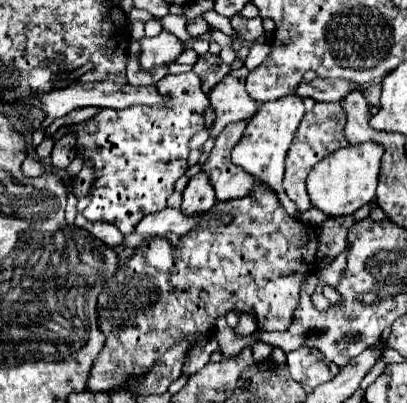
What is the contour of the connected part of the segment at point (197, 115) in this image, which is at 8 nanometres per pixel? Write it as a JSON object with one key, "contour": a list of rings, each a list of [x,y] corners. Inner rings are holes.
{"contour":[[[190,71],[182,75],[166,75],[158,81],[158,91],[168,93],[172,97],[170,105],[154,105],[154,107],[142,107],[134,105],[124,111],[112,111],[102,109],[96,117],[72,125],[62,127],[54,137],[62,137],[66,131],[72,131],[76,135],[76,147],[78,153],[84,155],[84,159],[90,159],[96,167],[96,189],[92,191],[92,203],[84,209],[84,217],[90,221],[106,221],[116,225],[122,233],[132,233],[136,229],[136,223],[144,219],[148,213],[156,213],[166,207],[168,195],[174,191],[174,183],[188,171],[188,155],[190,155],[190,139],[204,129],[204,109],[208,107],[208,93],[202,91],[200,79]]]}

